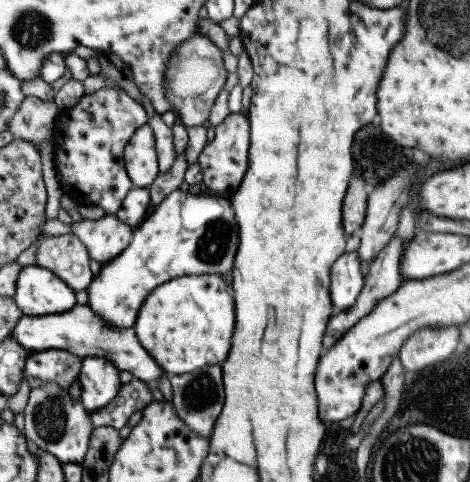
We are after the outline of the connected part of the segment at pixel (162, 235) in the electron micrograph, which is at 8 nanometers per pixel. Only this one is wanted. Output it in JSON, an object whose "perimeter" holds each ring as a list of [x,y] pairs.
{"perimeter":[[[177,188],[150,209],[144,220],[133,228],[128,246],[118,253],[118,257],[112,257],[108,262],[101,264],[99,273],[93,276],[85,289],[87,294],[85,305],[114,328],[132,327],[142,301],[150,291],[167,280],[194,274],[227,276],[237,251],[239,231],[228,198],[205,191],[191,195],[188,191],[182,193]]]}

